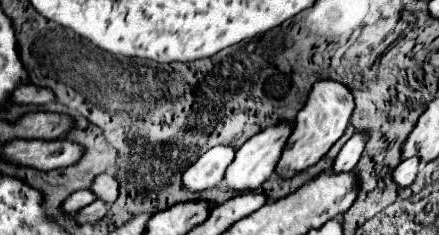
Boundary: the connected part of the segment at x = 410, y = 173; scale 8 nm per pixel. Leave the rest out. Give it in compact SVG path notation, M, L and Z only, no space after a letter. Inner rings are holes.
M412 156L408 160L402 160L396 170L394 170L394 182L400 186L400 188L406 188L414 182L416 174L420 170L420 158L418 156Z

